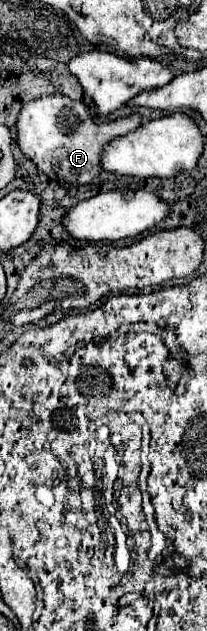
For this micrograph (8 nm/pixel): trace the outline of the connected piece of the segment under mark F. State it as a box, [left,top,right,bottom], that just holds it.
[16,96,142,184]

